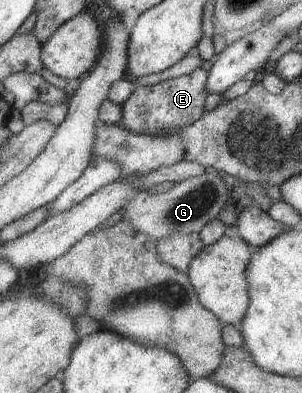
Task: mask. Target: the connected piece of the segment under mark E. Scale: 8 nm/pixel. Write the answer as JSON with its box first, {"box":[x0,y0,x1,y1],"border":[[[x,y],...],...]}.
{"box":[121,67,208,136],"border":[[[201,67],[190,74],[168,79],[156,85],[140,85],[132,95],[121,105],[122,120],[135,134],[148,132],[151,136],[162,134],[165,130],[175,132],[199,120],[205,112],[206,80],[208,72]]]}

